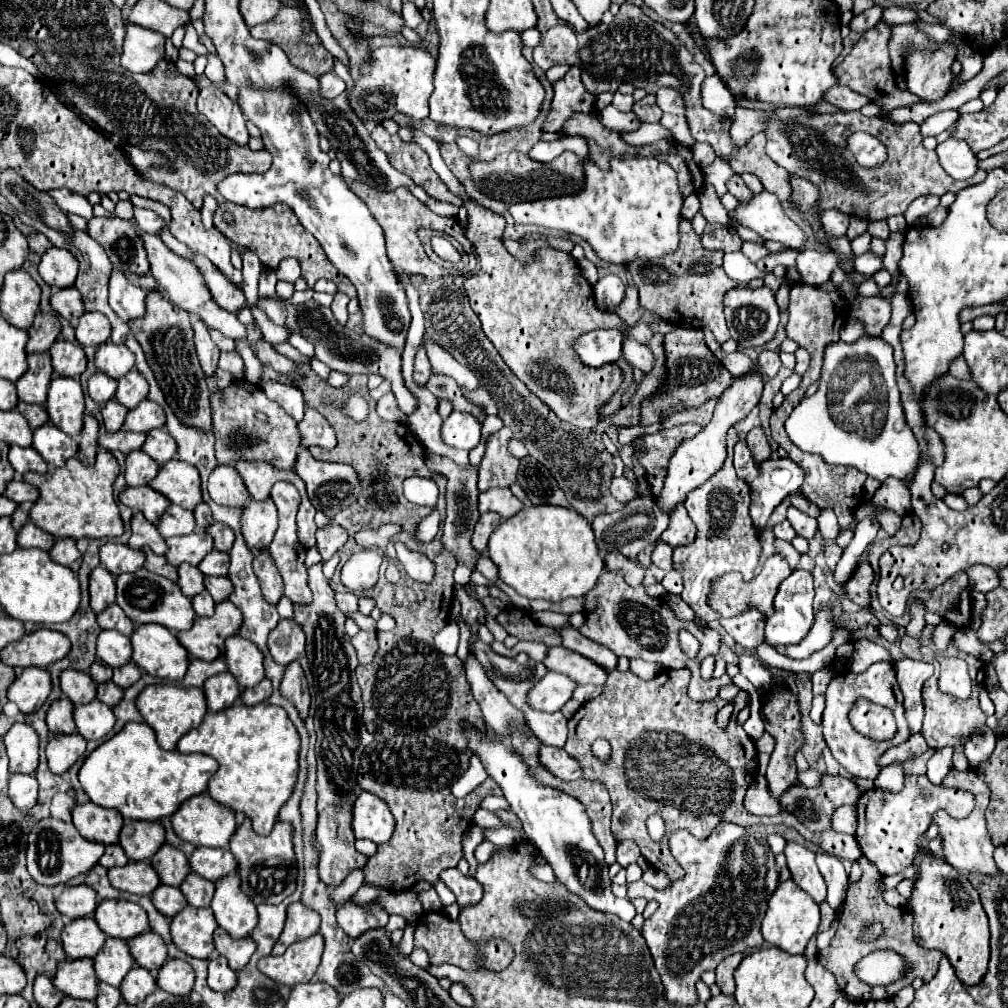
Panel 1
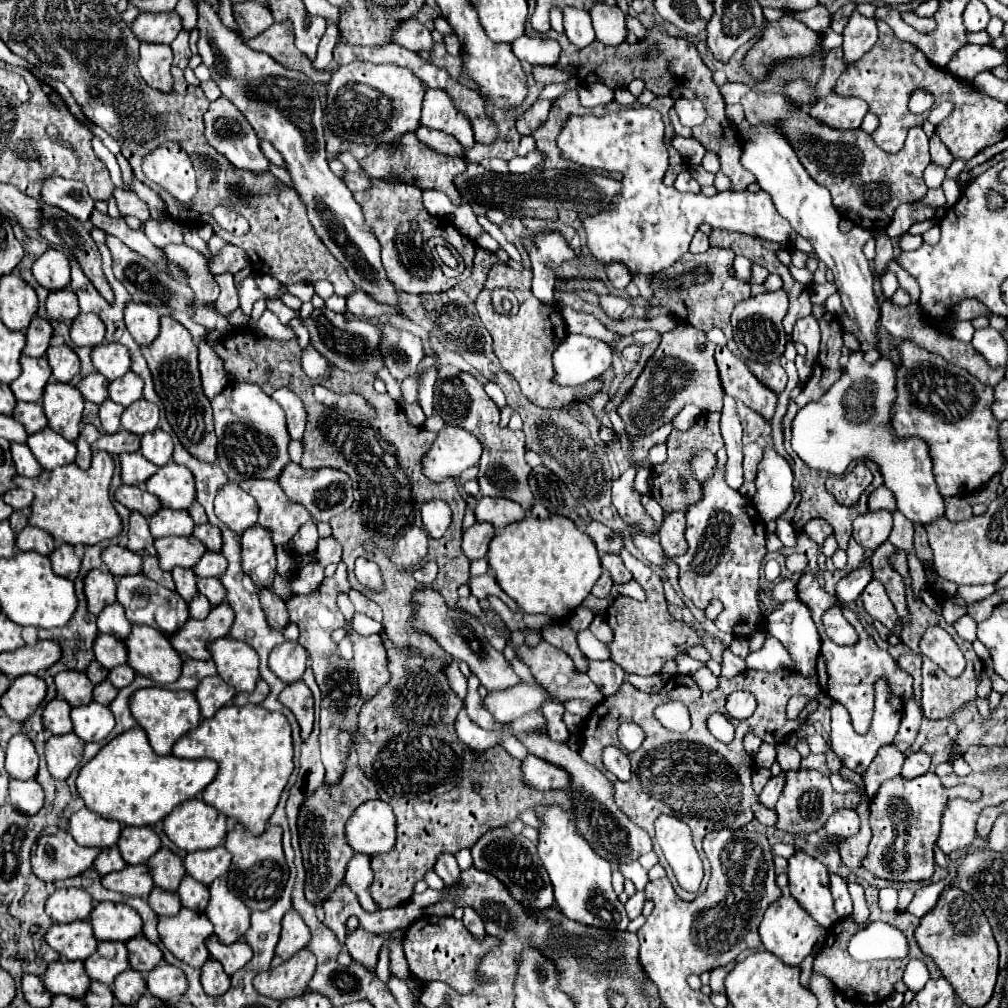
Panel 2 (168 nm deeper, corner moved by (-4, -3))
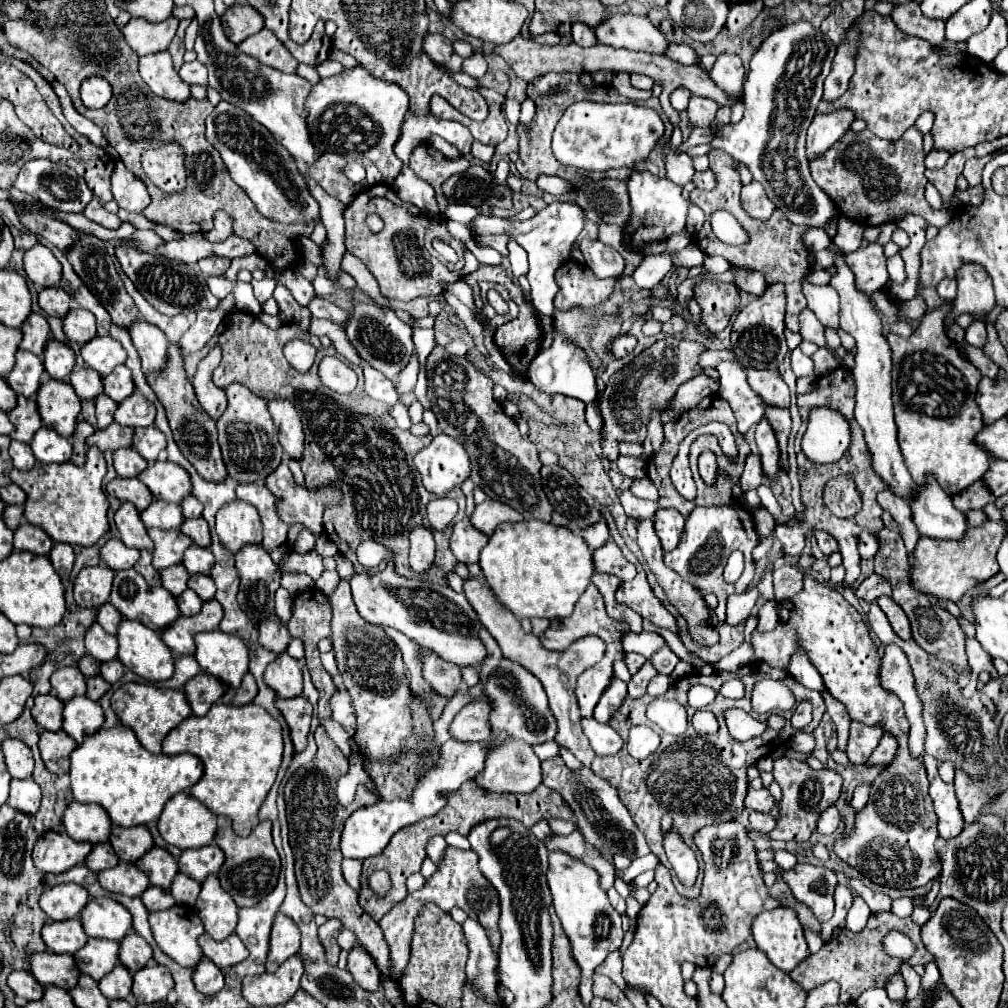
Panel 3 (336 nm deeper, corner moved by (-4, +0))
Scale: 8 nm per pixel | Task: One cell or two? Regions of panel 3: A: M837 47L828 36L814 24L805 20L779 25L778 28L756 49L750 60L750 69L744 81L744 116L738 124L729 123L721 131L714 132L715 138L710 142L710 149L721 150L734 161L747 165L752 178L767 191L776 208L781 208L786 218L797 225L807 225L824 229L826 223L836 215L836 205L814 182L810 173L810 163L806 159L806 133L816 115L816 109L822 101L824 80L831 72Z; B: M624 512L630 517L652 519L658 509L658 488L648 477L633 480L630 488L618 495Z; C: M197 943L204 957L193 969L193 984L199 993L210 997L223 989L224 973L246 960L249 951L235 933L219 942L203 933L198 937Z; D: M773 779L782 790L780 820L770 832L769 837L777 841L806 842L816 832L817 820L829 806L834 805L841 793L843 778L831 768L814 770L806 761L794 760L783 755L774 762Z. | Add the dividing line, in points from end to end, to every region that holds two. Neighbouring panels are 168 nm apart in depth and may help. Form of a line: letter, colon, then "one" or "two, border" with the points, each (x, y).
A: one
B: two, border (629, 489), (637, 496), (651, 499), (657, 503)
C: two, border (204, 958), (210, 959), (224, 972)
D: one

